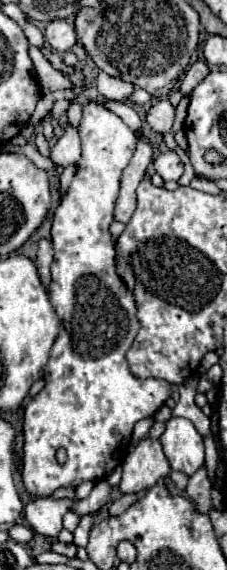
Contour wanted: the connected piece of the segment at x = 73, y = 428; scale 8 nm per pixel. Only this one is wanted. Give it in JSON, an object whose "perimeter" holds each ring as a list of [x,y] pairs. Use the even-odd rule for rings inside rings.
{"perimeter":[[[102,103],[84,105],[84,115],[80,121],[82,137],[82,159],[78,171],[68,189],[68,195],[62,199],[52,219],[52,283],[50,283],[50,301],[62,321],[64,333],[58,335],[50,351],[50,361],[44,367],[44,389],[32,397],[24,411],[24,465],[22,481],[24,487],[36,497],[50,497],[60,487],[78,487],[84,481],[102,481],[106,479],[116,465],[120,465],[128,453],[132,429],[140,419],[154,417],[154,413],[170,397],[170,383],[162,379],[138,379],[130,373],[126,363],[126,351],[132,345],[140,323],[136,319],[136,303],[124,281],[116,275],[114,269],[114,239],[108,231],[114,221],[114,203],[120,191],[120,177],[124,167],[136,149],[136,133]],[[66,449],[68,459],[64,465],[58,465],[56,451]]]}

